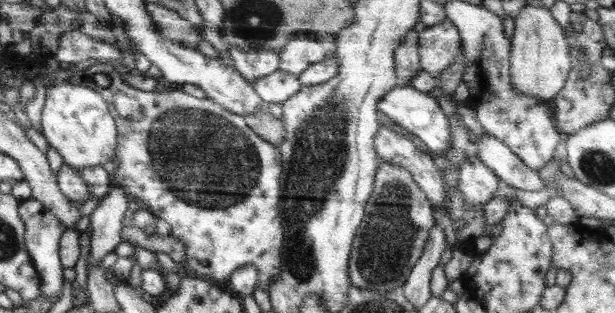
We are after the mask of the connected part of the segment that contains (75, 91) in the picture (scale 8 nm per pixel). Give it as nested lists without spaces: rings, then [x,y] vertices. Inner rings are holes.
[[[68,81],[54,84],[47,92],[41,114],[42,135],[52,148],[63,157],[63,161],[77,169],[88,166],[102,166],[115,158],[118,148],[117,128],[112,110],[104,98],[94,89],[84,84],[72,84]]]

